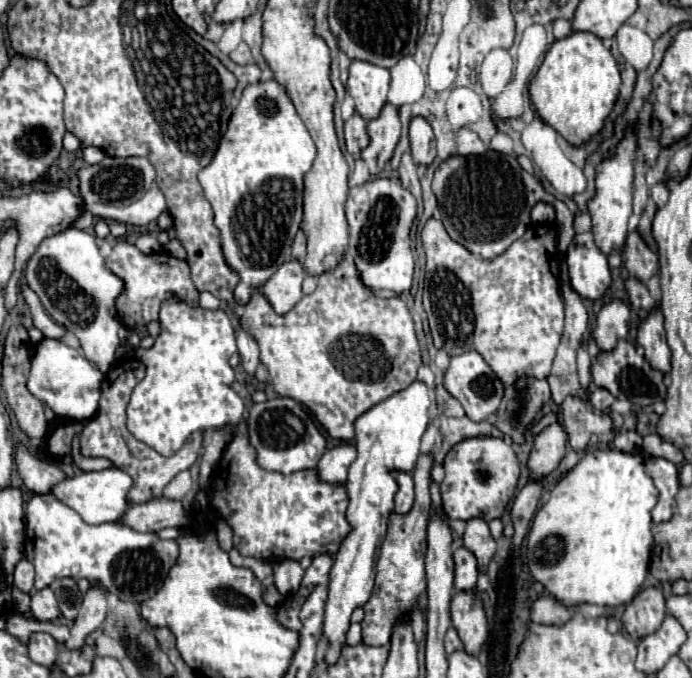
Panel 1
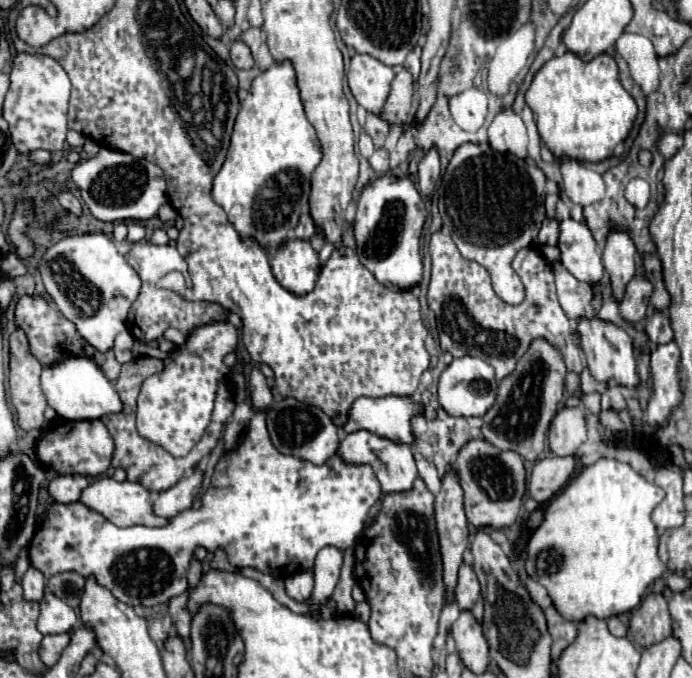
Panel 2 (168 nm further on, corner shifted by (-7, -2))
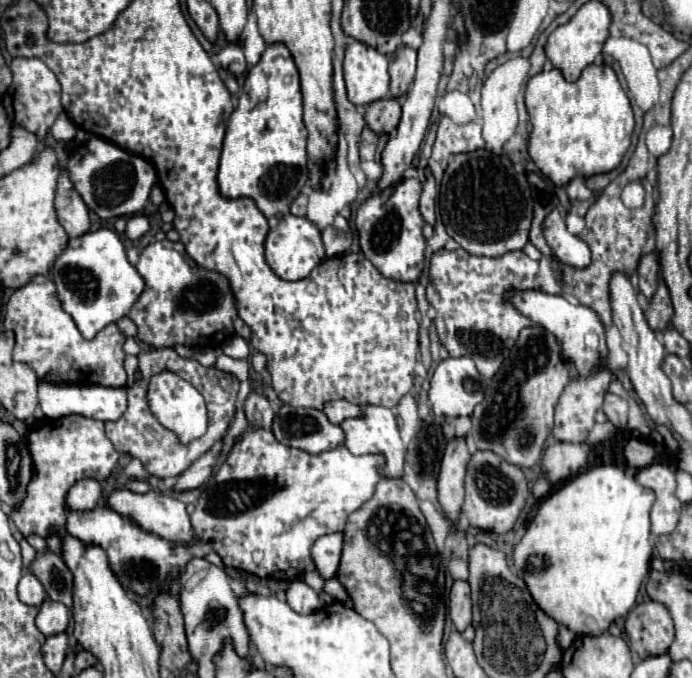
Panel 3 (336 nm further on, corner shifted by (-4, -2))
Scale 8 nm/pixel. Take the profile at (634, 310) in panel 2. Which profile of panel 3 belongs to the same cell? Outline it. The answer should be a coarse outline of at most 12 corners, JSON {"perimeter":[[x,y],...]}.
{"perimeter":[[645,254],[637,268],[639,294],[657,290],[657,256]]}

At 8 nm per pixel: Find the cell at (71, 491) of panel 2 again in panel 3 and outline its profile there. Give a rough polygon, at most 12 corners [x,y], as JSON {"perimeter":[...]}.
{"perimeter":[[79,480],[65,500],[71,510],[93,510],[101,500],[101,484]]}

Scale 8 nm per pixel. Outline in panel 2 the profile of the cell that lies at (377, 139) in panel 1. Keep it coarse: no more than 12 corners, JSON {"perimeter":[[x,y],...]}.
{"perimeter":[[398,68],[382,118],[406,124],[414,78]]}

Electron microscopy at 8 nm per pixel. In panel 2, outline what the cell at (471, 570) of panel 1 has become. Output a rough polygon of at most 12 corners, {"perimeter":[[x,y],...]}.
{"perimeter":[[460,566],[454,598],[472,610],[480,584],[472,566]]}

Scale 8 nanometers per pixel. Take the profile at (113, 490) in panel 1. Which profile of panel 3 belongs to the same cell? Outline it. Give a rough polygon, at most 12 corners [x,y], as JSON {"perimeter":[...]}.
{"perimeter":[[115,490],[109,508],[161,538],[189,542],[185,504],[169,494]]}

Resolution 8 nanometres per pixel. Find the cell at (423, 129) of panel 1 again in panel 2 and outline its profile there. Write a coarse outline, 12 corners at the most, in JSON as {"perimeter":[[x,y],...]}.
{"perimeter":[[432,148],[418,166],[418,186],[430,196],[440,178],[440,158]]}

